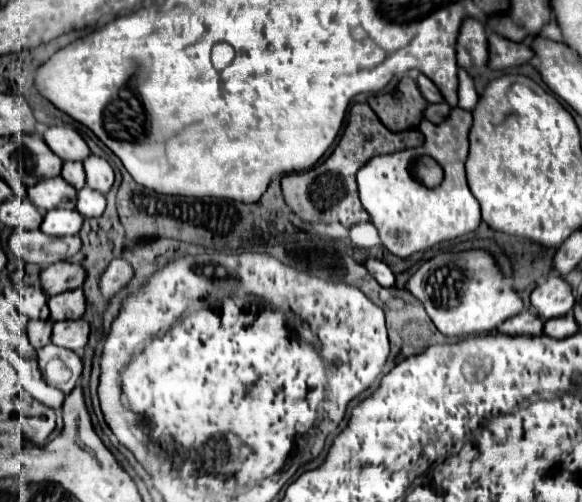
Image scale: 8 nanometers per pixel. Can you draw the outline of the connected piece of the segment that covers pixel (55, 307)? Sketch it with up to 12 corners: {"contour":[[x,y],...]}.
{"contour":[[83,292],[49,298],[51,320],[75,320],[85,312]]}

